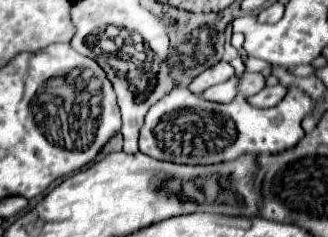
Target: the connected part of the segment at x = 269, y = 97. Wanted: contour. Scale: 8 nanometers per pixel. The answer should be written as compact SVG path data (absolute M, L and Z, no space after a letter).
M278 84L278 86L266 86L262 92L258 92L256 96L248 98L250 104L258 106L258 108L270 108L270 106L276 106L284 96L286 96L288 88Z

